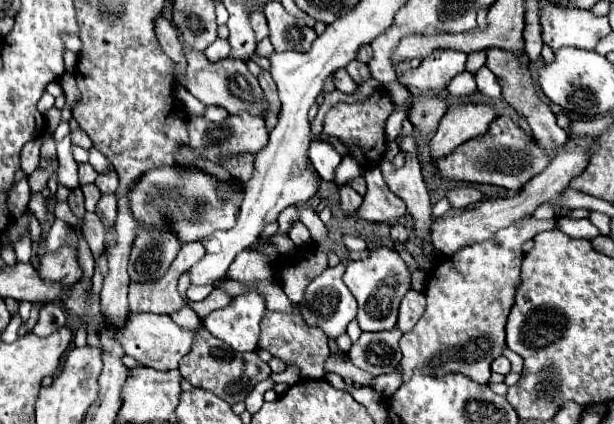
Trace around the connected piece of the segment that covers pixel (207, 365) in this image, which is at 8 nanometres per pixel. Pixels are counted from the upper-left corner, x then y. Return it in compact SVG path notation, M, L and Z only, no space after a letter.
M198 330L190 352L180 360L180 374L192 386L208 390L218 398L226 400L228 404L236 404L236 402L244 402L244 398L250 394L250 388L254 388L254 384L270 376L270 368L254 352L238 354L226 342L212 336L208 330Z

